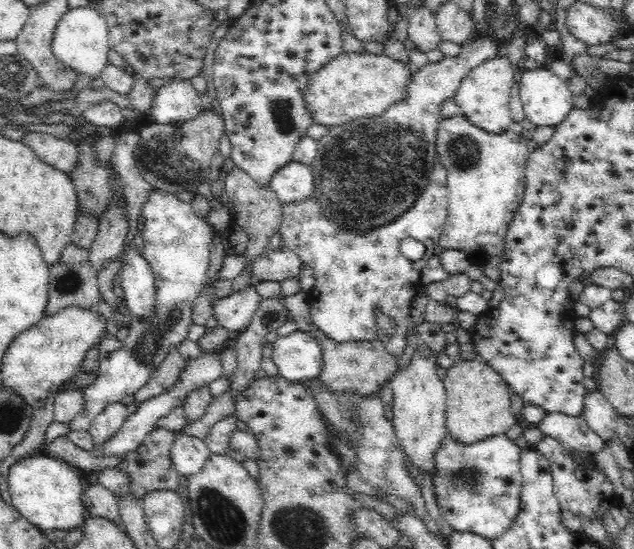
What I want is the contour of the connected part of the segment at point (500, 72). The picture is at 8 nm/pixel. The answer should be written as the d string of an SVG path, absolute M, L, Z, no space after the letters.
M502 55L483 61L463 76L452 97L467 121L489 133L503 133L511 130L513 120L509 107L509 91L515 71L510 61Z

